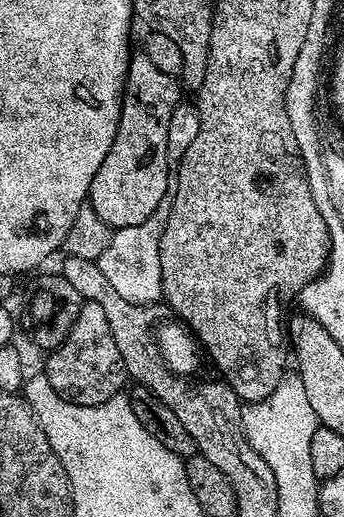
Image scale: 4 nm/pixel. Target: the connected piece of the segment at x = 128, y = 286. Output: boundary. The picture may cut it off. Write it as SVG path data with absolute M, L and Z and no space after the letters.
M172 194L165 195L163 201L159 201L159 209L155 209L155 213L151 213L143 225L116 228L111 237L111 245L107 245L107 250L95 260L99 269L103 269L103 277L107 277L107 282L115 288L119 297L123 297L123 301L153 305L162 298L160 238L163 237L167 217L170 216L172 201Z

